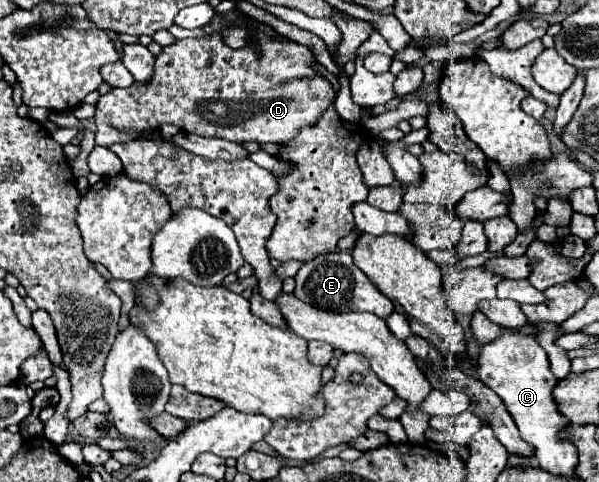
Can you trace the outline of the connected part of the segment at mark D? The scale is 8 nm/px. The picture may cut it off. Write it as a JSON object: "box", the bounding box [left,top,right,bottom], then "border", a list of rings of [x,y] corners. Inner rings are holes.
{"box":[95,22,337,146],"border":[[[227,22],[225,28],[207,38],[187,38],[177,40],[173,46],[163,48],[155,60],[155,76],[149,84],[133,84],[129,88],[113,88],[109,94],[101,96],[97,102],[95,122],[95,142],[97,146],[111,146],[115,142],[135,140],[141,132],[157,130],[161,124],[175,124],[183,132],[193,132],[199,136],[215,136],[231,142],[289,142],[303,126],[311,126],[323,114],[329,102],[337,98],[333,86],[327,78],[315,72],[309,62],[315,62],[307,46],[295,44],[287,38],[271,40],[261,30],[247,26],[243,22]],[[227,26],[239,26],[247,32],[255,30],[261,42],[261,52],[257,54],[247,42],[245,48],[233,50],[223,42],[221,32]]]}

